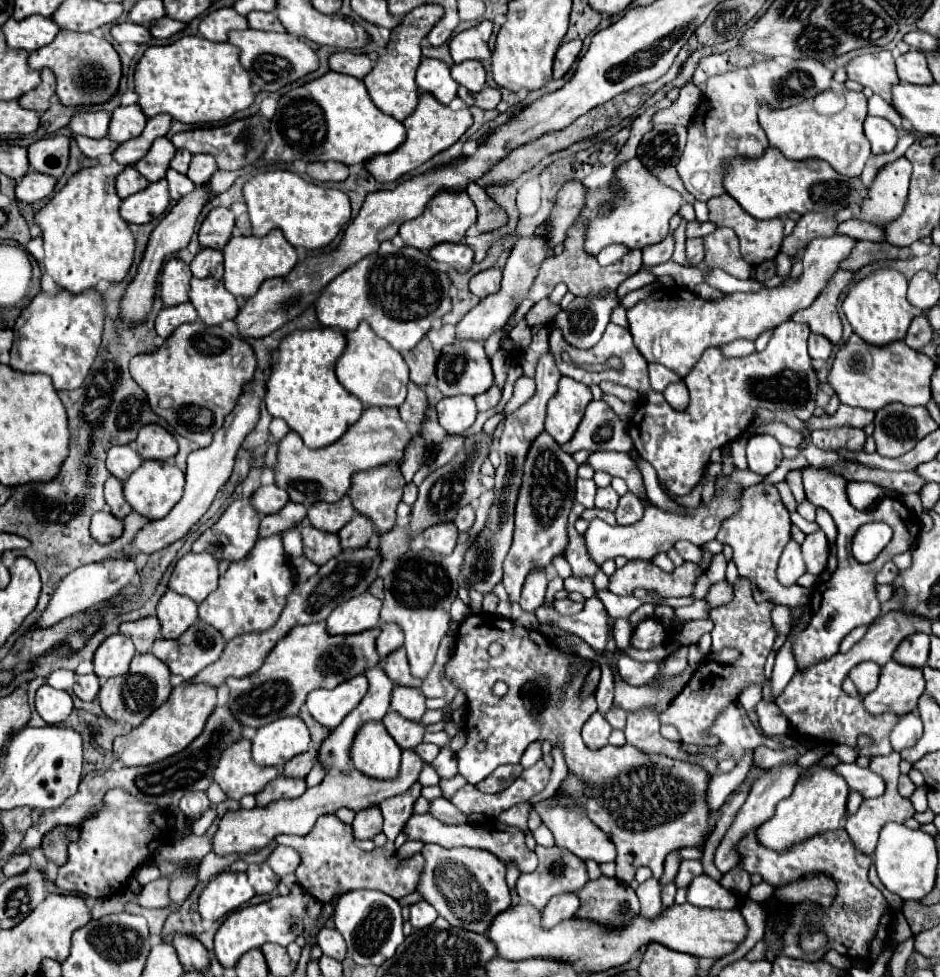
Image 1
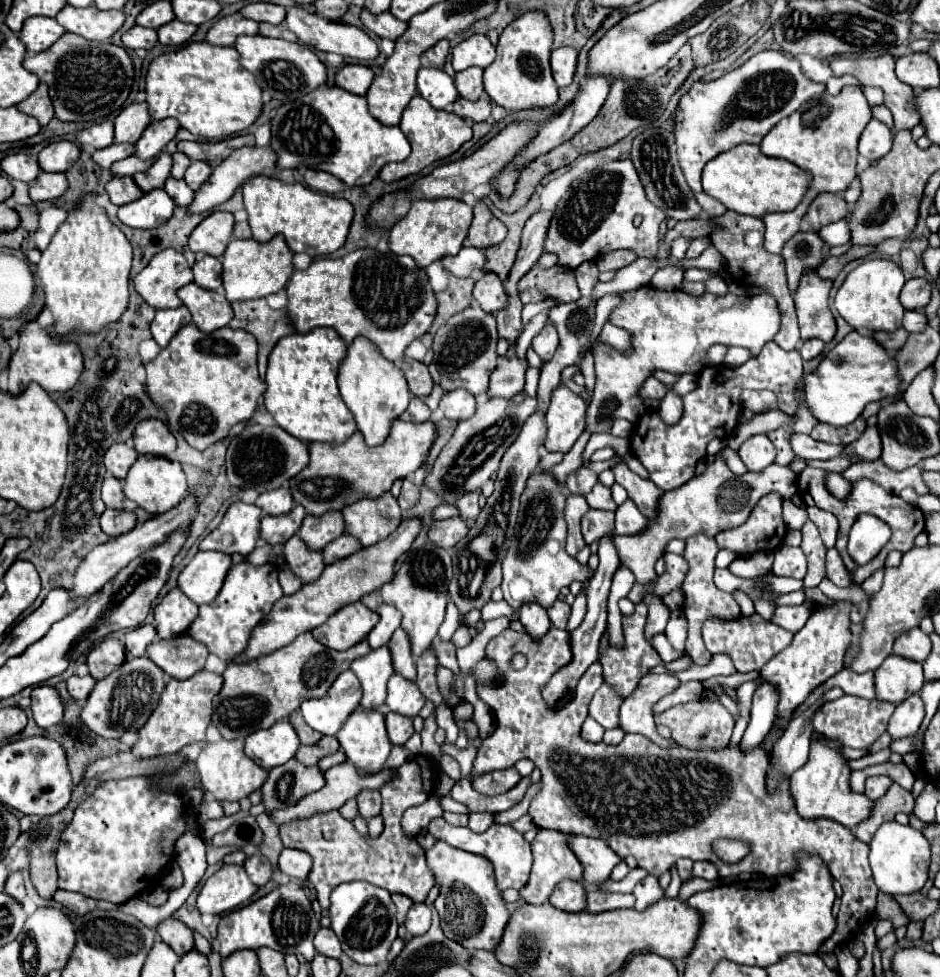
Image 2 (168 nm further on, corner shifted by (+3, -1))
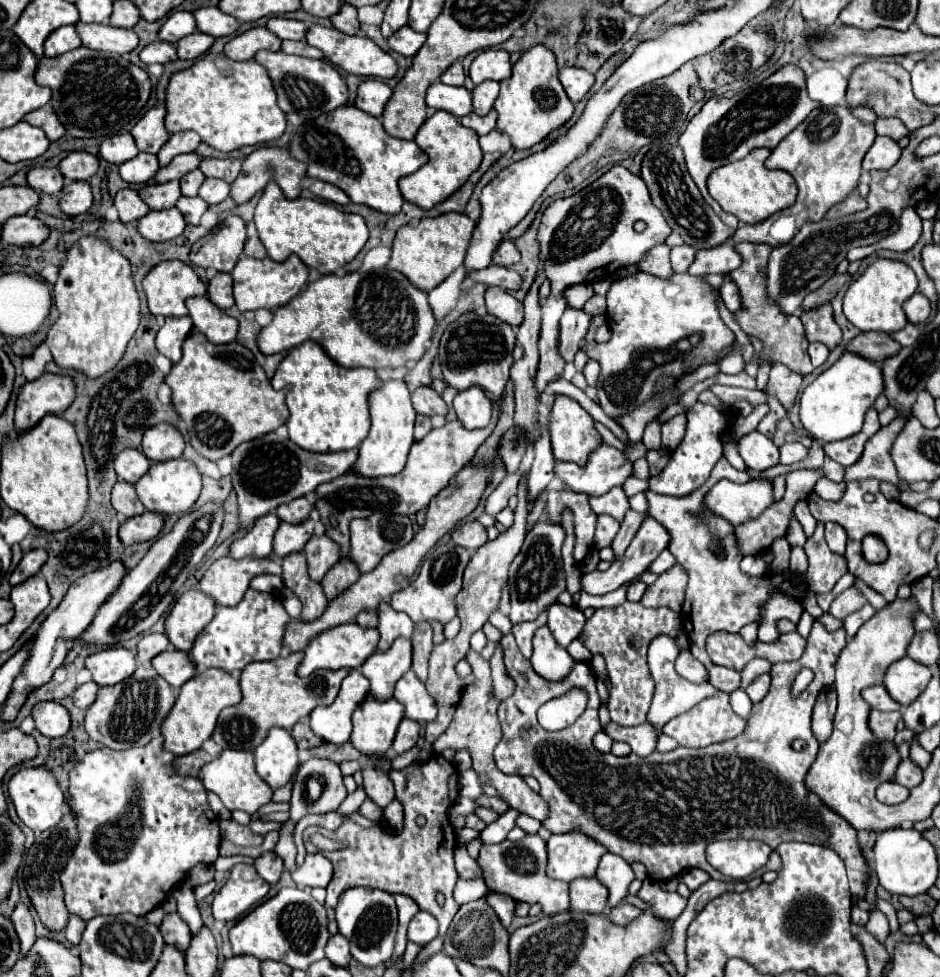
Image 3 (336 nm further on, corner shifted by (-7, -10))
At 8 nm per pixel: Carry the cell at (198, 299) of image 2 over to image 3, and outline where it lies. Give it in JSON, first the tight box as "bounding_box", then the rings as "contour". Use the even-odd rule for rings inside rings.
{"bounding_box":[185,296,237,344],"contour":[[[207,296],[203,298],[189,298],[185,302],[189,316],[193,318],[193,324],[199,332],[203,332],[209,342],[213,344],[227,344],[235,340],[235,332],[237,332],[237,324],[235,318],[227,316],[225,312],[221,312],[219,308],[215,308],[215,304],[211,304],[211,300]]]}

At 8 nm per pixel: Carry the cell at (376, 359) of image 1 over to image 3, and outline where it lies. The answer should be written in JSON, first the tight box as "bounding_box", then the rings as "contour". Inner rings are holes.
{"bounding_box":[351,380,417,476],"contour":[[[403,380],[383,382],[383,386],[371,394],[369,410],[371,410],[371,430],[369,430],[369,436],[359,446],[359,460],[355,462],[355,468],[351,468],[351,472],[355,472],[357,476],[393,476],[393,474],[399,474],[405,468],[409,448],[415,442],[413,440],[413,424],[415,424],[415,416],[417,416],[413,406],[411,406],[411,394],[409,394],[405,382]]]}

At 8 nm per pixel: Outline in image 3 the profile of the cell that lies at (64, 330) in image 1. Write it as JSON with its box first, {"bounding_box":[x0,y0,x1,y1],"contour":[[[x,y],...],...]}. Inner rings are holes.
{"bounding_box":[15,374,75,434],"contour":[[[43,374],[35,382],[27,382],[17,400],[15,432],[23,434],[39,424],[47,414],[63,414],[75,398],[75,384],[69,376]]]}

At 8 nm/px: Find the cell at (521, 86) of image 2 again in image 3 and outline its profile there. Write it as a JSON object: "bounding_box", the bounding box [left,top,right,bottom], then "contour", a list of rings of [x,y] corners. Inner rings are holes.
{"bounding_box":[495,46,573,150],"contour":[[[533,46],[519,58],[519,62],[513,66],[513,76],[501,82],[495,110],[499,114],[497,130],[507,134],[511,146],[517,150],[527,150],[543,142],[553,130],[571,120],[573,104],[565,96],[563,86],[557,78],[557,62],[551,50],[545,50],[543,46]]]}

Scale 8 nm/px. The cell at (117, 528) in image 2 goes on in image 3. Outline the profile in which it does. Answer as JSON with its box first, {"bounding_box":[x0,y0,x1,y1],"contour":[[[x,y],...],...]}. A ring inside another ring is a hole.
{"bounding_box":[119,512,165,546],"contour":[[[145,512],[135,518],[127,518],[119,528],[119,538],[125,546],[153,540],[165,524],[165,516],[161,512]]]}

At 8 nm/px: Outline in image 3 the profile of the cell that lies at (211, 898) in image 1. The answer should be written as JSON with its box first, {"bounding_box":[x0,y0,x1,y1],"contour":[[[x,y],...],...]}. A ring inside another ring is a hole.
{"bounding_box":[213,864,269,922],"contour":[[[237,864],[231,870],[229,880],[215,894],[213,916],[215,920],[231,922],[263,902],[269,892],[269,884],[249,864]]]}

